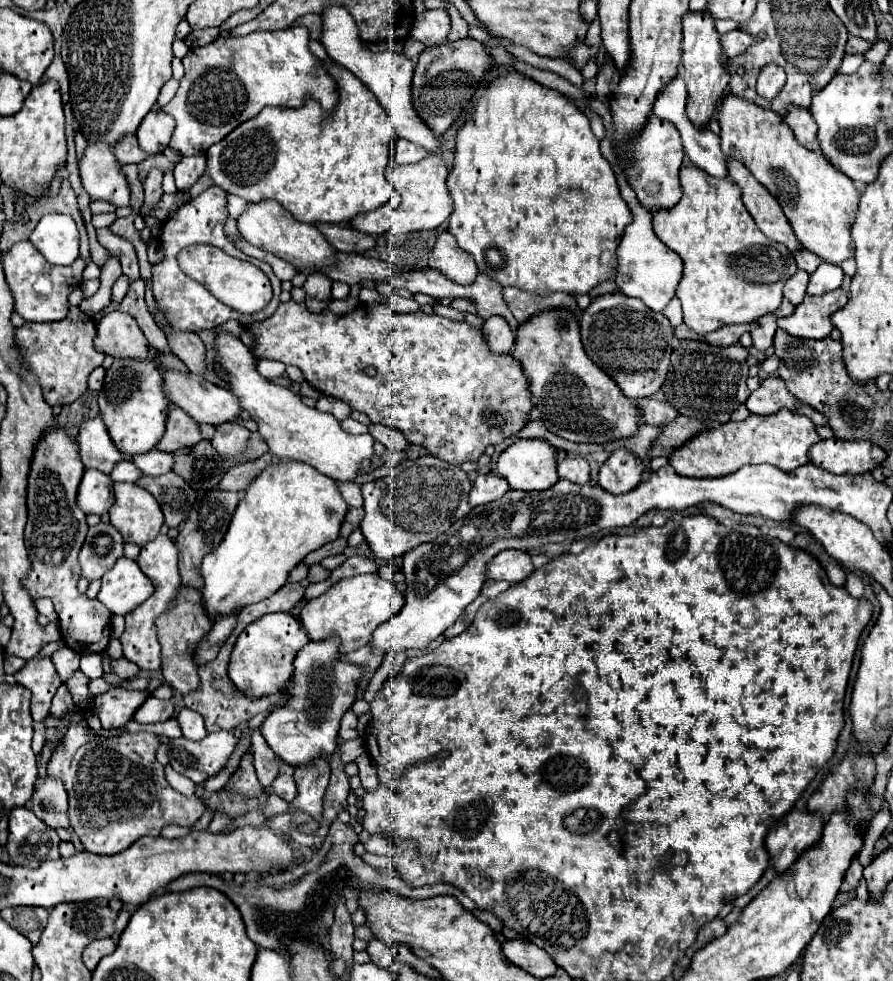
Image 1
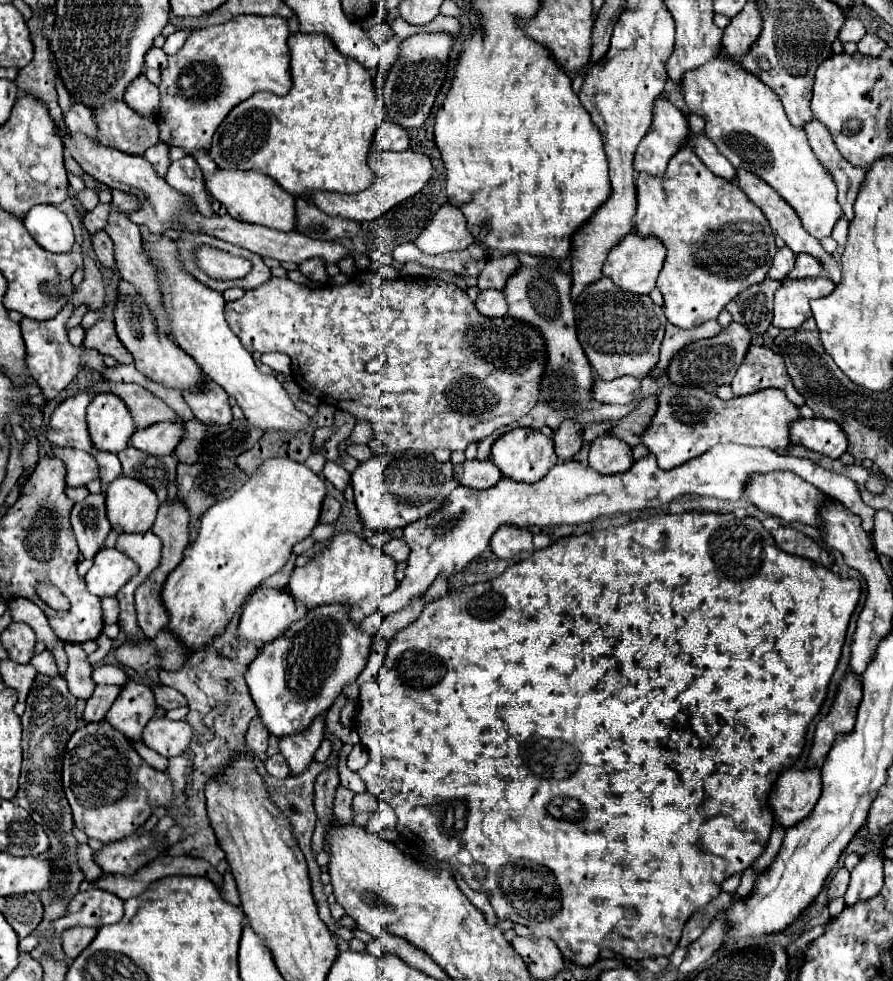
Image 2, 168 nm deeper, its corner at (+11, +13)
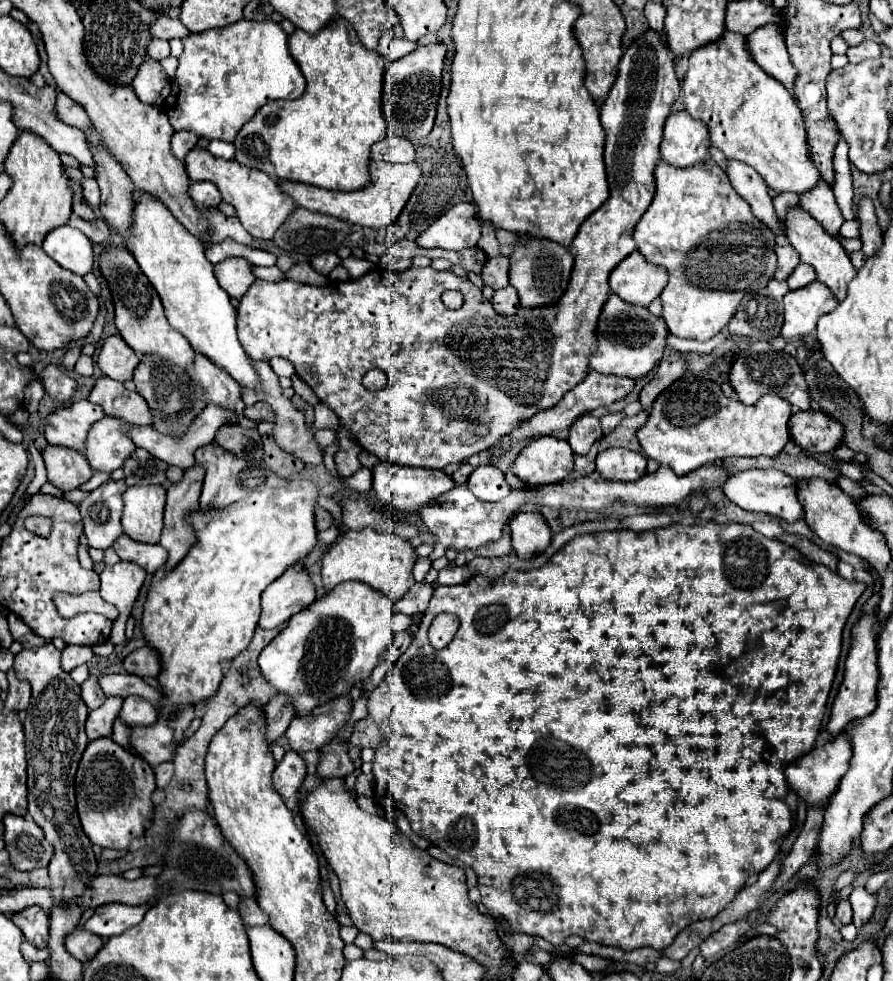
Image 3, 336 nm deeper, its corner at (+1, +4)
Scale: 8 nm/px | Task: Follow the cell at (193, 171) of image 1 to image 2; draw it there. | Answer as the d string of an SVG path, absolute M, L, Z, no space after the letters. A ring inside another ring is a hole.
M185 156L181 160L175 160L169 166L165 180L173 188L177 188L179 192L187 194L195 202L197 210L203 216L213 214L211 204L209 204L209 196L207 196L207 190L205 190L205 182L203 182L203 172L201 172L201 168L199 168L199 164L195 162L193 156Z

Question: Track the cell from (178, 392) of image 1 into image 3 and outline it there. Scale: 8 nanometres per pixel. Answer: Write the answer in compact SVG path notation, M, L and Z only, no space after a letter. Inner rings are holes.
M107 247L103 249L99 257L101 273L107 279L115 303L115 325L119 329L119 335L125 339L125 343L137 353L137 355L157 355L163 361L169 361L175 367L189 369L193 365L195 353L191 351L189 343L175 331L165 315L163 315L163 305L153 289L153 285L147 281L143 271L139 269L135 257L123 249L123 247Z

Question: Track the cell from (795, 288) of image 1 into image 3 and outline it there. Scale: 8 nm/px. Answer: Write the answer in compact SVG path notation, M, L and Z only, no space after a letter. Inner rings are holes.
M791 245L777 247L777 271L775 271L775 279L785 281L787 275L791 275L795 271L795 265L799 265L799 255L795 253L795 249Z

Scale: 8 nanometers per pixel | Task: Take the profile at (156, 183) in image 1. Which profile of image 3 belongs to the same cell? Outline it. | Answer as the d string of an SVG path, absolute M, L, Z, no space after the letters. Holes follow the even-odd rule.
M177 131L171 139L171 153L185 165L185 155L195 147L197 137L191 131Z

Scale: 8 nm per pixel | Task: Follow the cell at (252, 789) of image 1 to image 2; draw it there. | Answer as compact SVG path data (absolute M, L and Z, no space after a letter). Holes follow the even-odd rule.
M255 716L255 718L249 722L249 730L247 730L245 740L247 740L247 746L249 746L249 750L251 750L253 756L259 756L261 752L267 750L269 732L267 732L267 728L261 724L261 718Z

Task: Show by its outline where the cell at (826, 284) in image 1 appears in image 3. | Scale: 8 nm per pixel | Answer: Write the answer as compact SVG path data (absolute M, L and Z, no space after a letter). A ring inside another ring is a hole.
M799 263L799 265L795 267L795 271L791 273L791 277L787 279L787 283L789 283L791 289L801 289L801 287L805 287L805 285L811 285L813 281L817 281L815 269L807 267L807 263Z

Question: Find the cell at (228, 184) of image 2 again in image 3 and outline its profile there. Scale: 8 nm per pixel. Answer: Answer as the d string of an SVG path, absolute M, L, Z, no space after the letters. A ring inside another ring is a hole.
M191 149L191 153L187 153L187 159L185 159L185 169L189 179L193 181L215 183L223 195L223 201L235 207L243 227L257 239L269 241L297 207L295 201L287 193L283 193L279 183L273 181L267 173L261 173L257 169L247 169L243 165L237 165L235 161L223 161L219 157L209 155L205 149Z

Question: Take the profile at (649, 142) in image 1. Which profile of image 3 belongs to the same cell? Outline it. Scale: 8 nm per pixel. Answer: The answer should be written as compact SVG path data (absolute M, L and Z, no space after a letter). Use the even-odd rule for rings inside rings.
M675 111L665 121L665 137L661 141L661 161L673 167L691 167L699 161L709 161L709 131L703 121L693 119L687 111Z

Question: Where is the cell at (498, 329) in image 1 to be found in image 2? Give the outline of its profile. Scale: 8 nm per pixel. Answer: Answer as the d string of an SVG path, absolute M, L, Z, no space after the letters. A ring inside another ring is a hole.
M483 290L477 300L477 310L489 318L497 318L497 316L505 316L507 314L507 302L501 290Z

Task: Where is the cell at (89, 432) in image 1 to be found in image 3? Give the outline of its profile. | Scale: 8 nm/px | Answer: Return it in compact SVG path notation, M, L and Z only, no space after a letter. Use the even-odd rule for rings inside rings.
M77 401L69 407L57 409L47 417L45 439L49 445L71 447L79 453L85 453L87 431L103 415L103 409L89 401Z

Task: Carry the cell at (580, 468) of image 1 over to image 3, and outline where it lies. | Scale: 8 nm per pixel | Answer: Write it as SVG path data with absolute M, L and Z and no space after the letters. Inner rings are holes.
M583 415L569 429L569 445L575 455L587 455L591 445L601 437L601 423L593 415Z

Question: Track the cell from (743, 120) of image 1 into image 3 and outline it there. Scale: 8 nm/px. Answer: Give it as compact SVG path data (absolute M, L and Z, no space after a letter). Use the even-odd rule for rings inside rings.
M725 31L719 41L689 55L683 103L691 117L707 123L711 145L721 149L729 159L751 165L769 189L803 195L823 181L809 155L801 109L785 85L767 75L749 57L743 35Z

